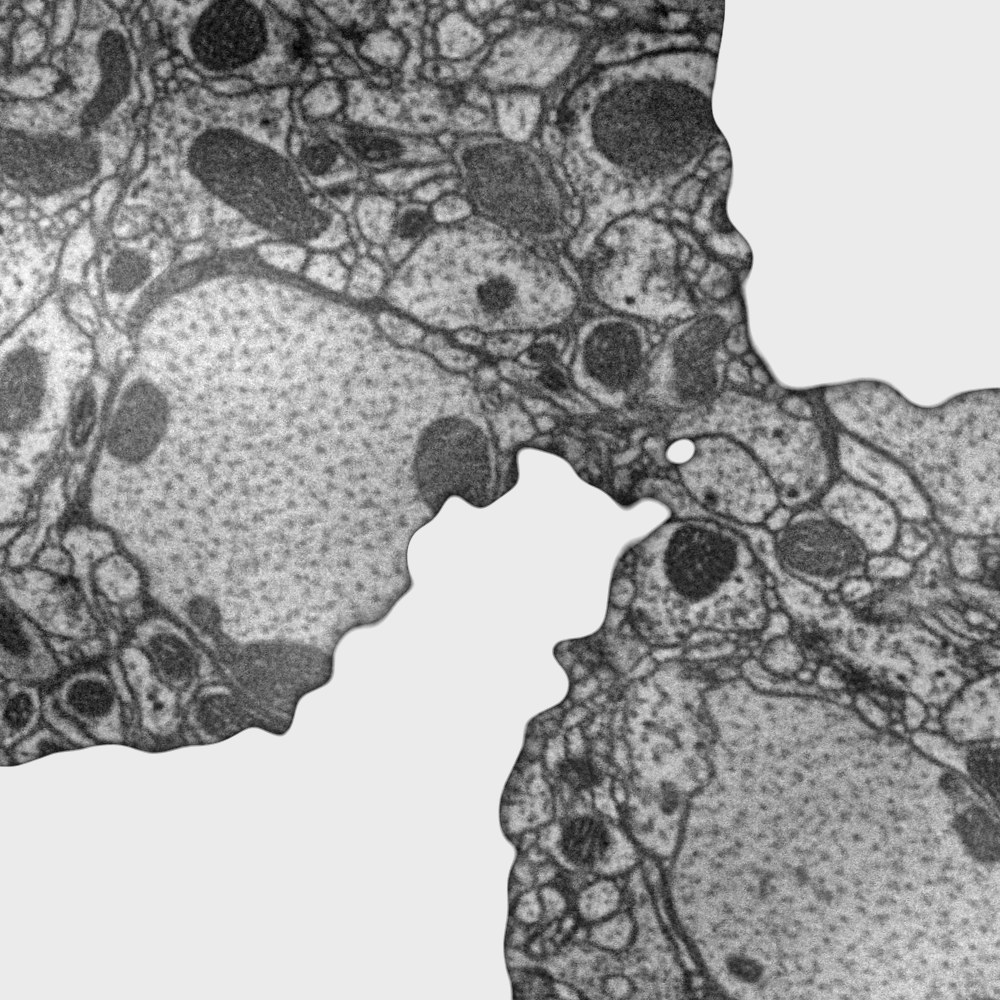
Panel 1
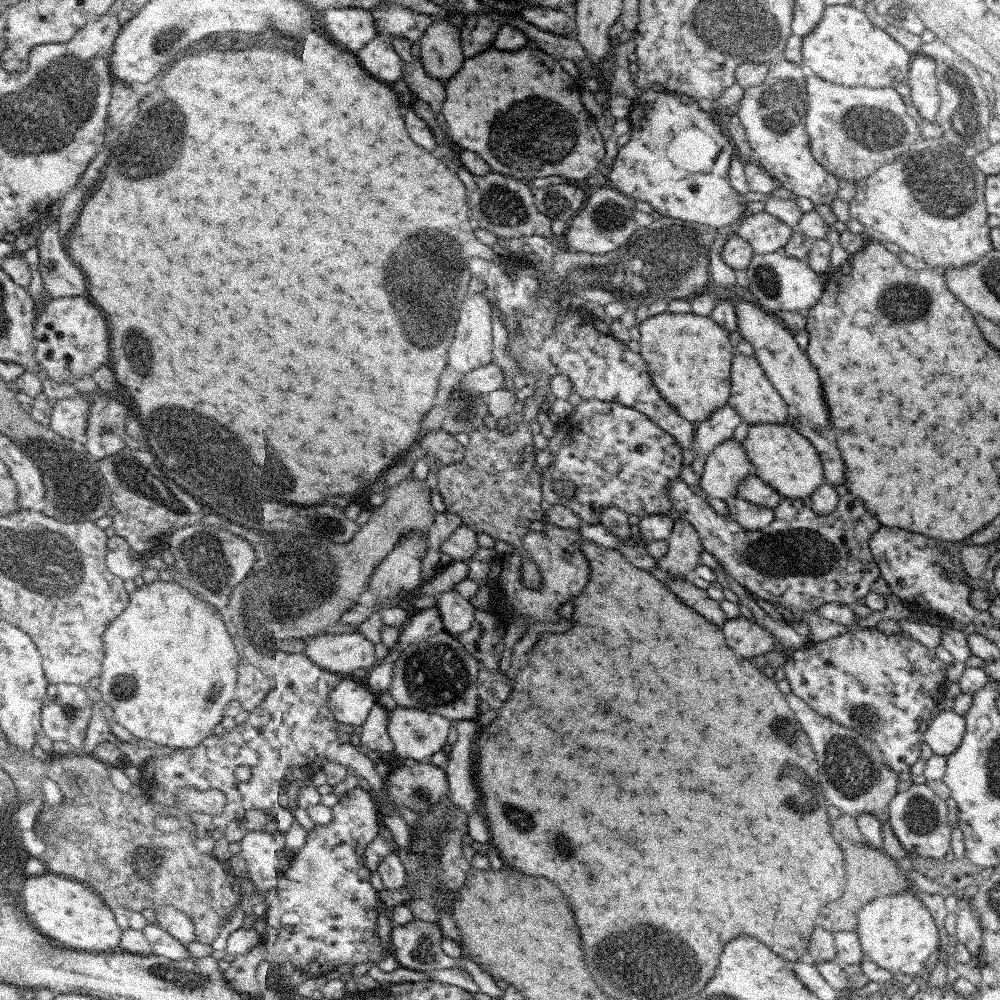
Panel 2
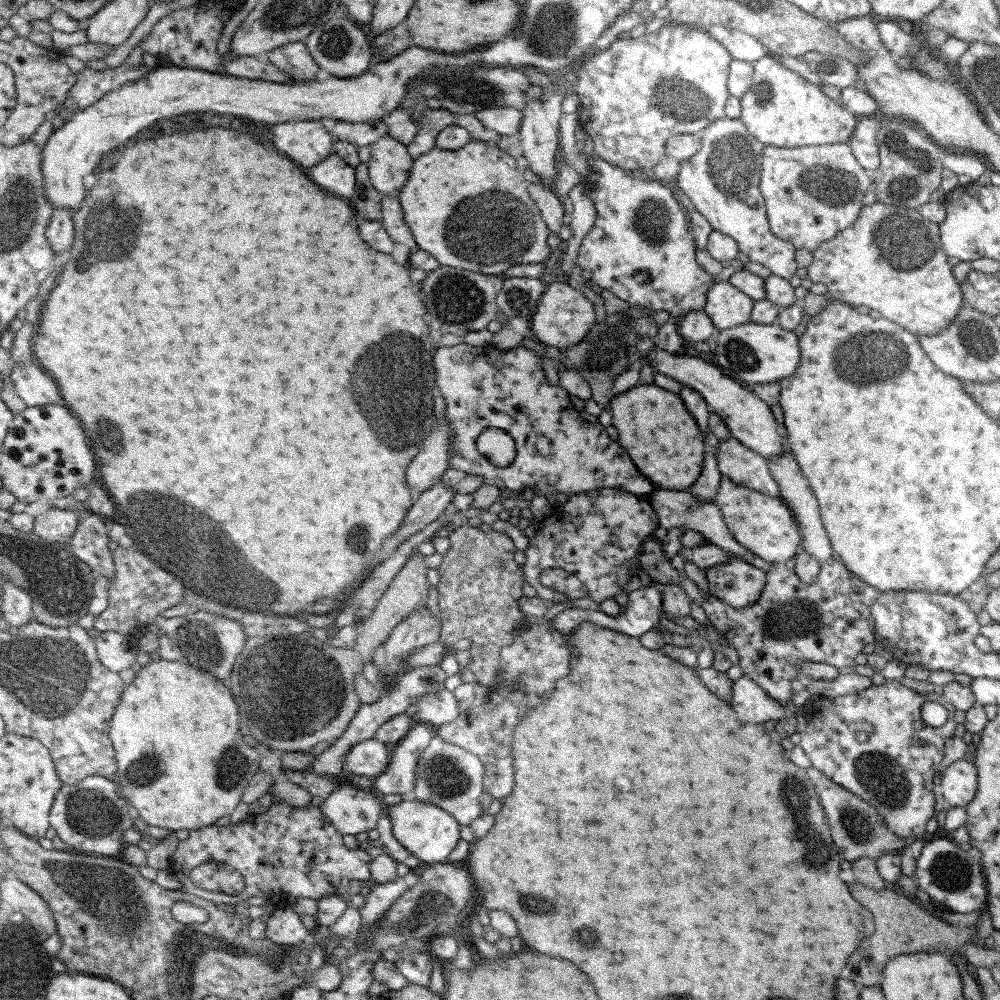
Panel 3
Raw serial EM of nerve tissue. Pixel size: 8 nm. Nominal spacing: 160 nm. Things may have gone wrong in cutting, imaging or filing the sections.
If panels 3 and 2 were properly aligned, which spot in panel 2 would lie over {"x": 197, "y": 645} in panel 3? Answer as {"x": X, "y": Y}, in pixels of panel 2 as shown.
{"x": 203, "y": 557}

